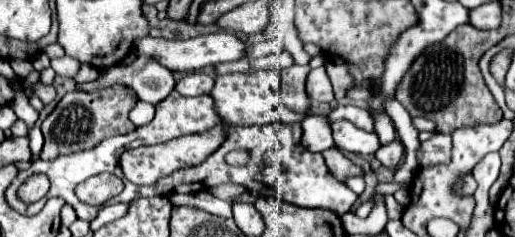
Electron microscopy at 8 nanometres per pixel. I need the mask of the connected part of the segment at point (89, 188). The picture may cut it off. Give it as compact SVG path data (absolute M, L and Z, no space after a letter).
M99 173L95 177L89 177L87 181L83 181L83 185L77 185L75 195L89 203L89 205L103 205L103 199L111 199L117 193L121 193L121 179L109 173Z

